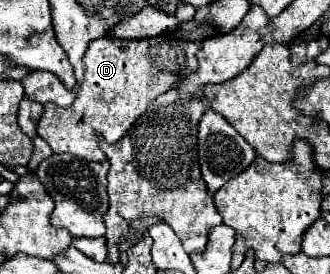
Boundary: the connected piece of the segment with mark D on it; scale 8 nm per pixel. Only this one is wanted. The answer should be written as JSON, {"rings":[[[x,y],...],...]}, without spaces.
{"rings":[[[157,35],[153,39],[141,39],[141,41],[125,41],[125,39],[113,39],[113,37],[103,37],[103,39],[91,41],[85,51],[85,57],[83,57],[85,77],[79,85],[79,93],[77,93],[73,105],[57,107],[53,103],[47,103],[43,107],[43,115],[37,123],[39,137],[49,143],[53,153],[69,151],[87,161],[103,161],[105,157],[103,157],[103,151],[99,149],[97,135],[101,135],[109,143],[119,141],[131,129],[133,121],[137,121],[137,117],[145,115],[147,107],[151,105],[151,101],[155,97],[173,89],[185,75],[189,77],[191,73],[197,71],[197,59],[195,59],[197,51],[199,51],[197,43],[189,43],[189,41],[175,39],[175,37],[163,37],[163,35]]]}

